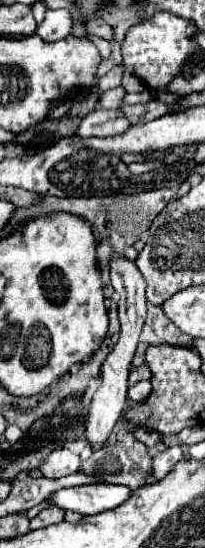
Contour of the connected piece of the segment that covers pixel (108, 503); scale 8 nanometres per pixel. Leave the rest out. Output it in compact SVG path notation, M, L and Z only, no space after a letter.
M92 483L70 489L60 489L52 495L52 501L60 509L78 511L82 515L96 515L122 505L130 497L132 489L124 485Z

